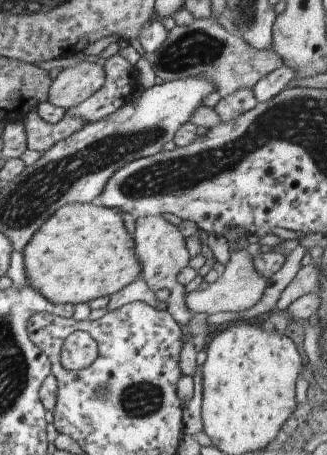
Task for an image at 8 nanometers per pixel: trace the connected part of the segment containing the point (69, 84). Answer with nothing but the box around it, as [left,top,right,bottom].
[48,62,105,109]

